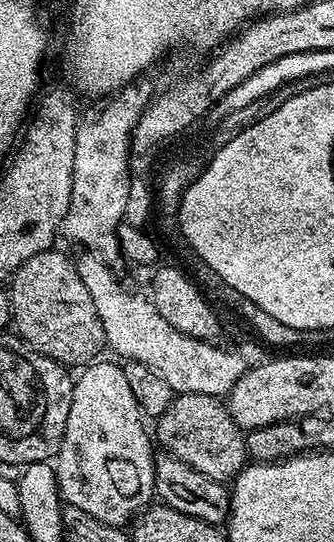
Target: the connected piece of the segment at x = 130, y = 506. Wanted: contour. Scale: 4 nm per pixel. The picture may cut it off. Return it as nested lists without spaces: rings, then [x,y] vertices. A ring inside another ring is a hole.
[[[103,359],[87,364],[75,378],[72,386],[70,414],[66,419],[66,431],[54,463],[56,482],[63,500],[71,507],[82,509],[103,524],[125,526],[149,506],[155,496],[153,465],[156,460],[152,453],[154,443],[146,431],[144,415],[132,395],[121,364]]]

